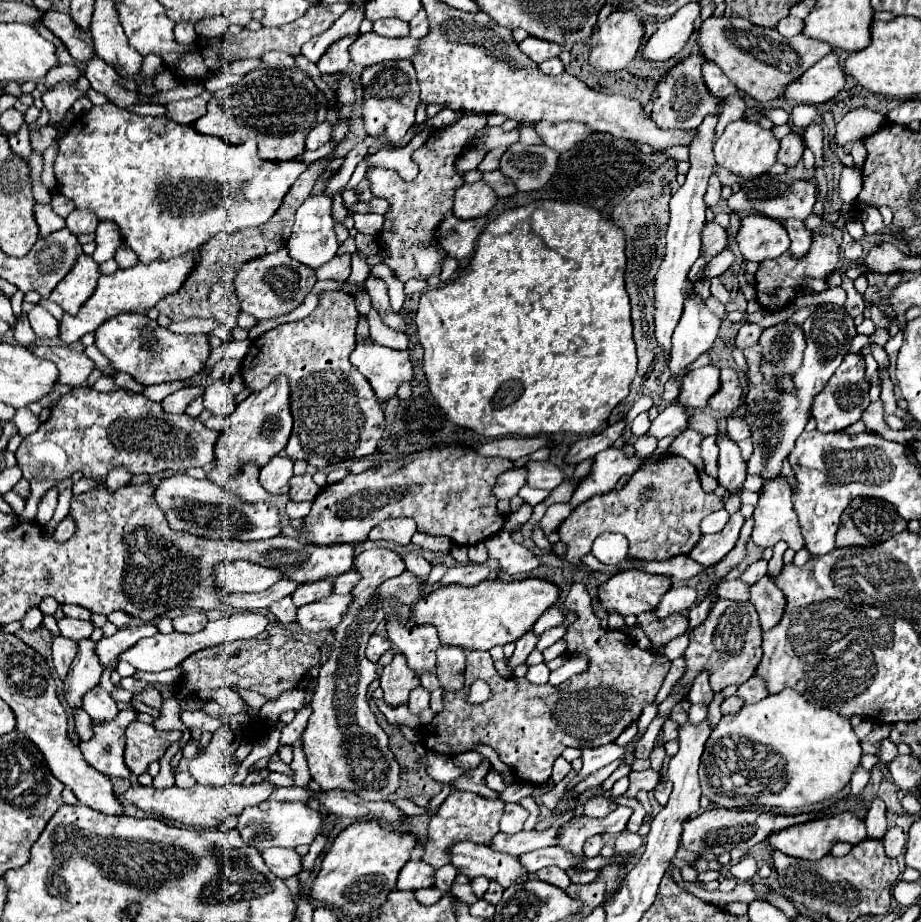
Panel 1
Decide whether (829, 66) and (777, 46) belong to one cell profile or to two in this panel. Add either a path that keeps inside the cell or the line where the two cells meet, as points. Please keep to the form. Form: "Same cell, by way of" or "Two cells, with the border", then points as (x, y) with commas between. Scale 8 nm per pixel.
Two cells, with the border (783, 100), (788, 85), (797, 81), (812, 65), (820, 62), (834, 51)

